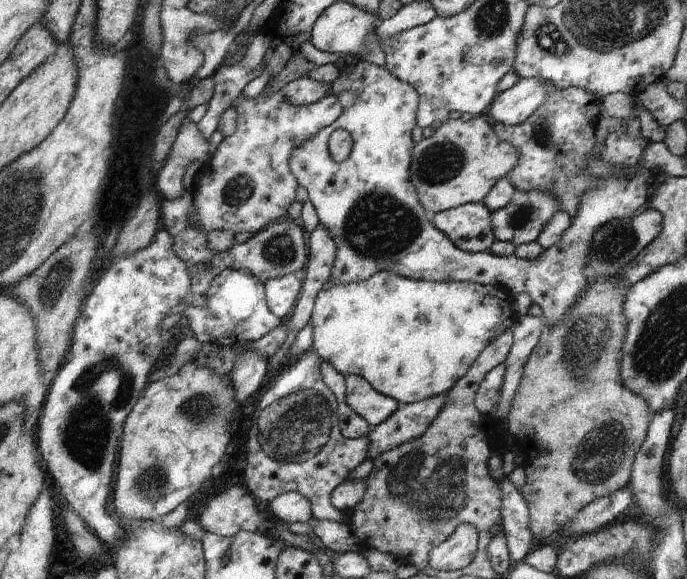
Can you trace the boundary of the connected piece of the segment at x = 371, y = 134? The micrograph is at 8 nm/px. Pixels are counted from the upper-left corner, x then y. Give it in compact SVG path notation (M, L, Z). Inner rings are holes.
M359 61L355 66L354 70L350 72L350 74L340 74L333 83L328 84L328 92L333 93L334 95L342 94L342 92L358 92L358 98L356 98L356 102L354 102L354 106L350 106L348 110L343 110L342 114L339 116L338 120L335 120L330 126L324 128L324 130L320 130L316 136L312 136L310 140L304 142L304 144L300 144L294 152L292 152L290 158L290 168L292 169L292 174L296 177L298 184L303 188L306 188L308 192L309 201L312 203L312 206L316 209L318 218L321 222L321 225L328 230L328 234L330 234L330 238L334 240L336 245L336 262L334 262L334 268L332 268L332 276L330 276L328 282L326 283L327 286L330 284L348 284L350 282L360 282L363 280L368 280L368 278L372 278L374 274L378 274L378 272L389 270L394 274L394 276L402 276L402 278L410 278L410 280L425 280L426 282L471 282L474 284L482 285L492 285L492 286L499 286L500 288L504 288L508 292L511 292L513 295L515 294L529 294L532 302L534 304L538 304L542 309L542 314L544 314L547 318L546 325L556 326L562 318L564 318L564 314L568 312L568 310L572 310L572 306L576 304L576 301L581 297L583 292L586 290L587 284L591 281L589 273L586 273L588 267L588 254L590 254L590 244L592 244L592 236L596 234L596 230L598 228L602 228L604 224L608 224L610 220L622 220L622 218L632 217L632 214L640 208L640 206L647 206L648 205L648 198L649 196L649 189L651 188L651 181L655 178L653 175L653 171L650 170L642 170L640 166L638 166L638 162L640 162L640 156L642 156L642 152L644 149L649 146L650 141L642 134L640 134L640 120L637 118L622 118L622 124L626 124L626 132L608 132L606 134L606 138L604 138L604 150L600 152L600 159L602 159L606 164L612 164L614 166L614 170L624 169L624 172L630 172L628 176L622 172L620 176L618 176L618 172L614 174L614 176L608 176L608 178L602 178L602 180L598 180L598 184L596 184L596 188L592 188L592 190L586 190L584 194L582 194L582 198L580 198L580 204L578 204L578 214L574 216L574 218L570 218L570 228L566 230L564 234L562 234L562 238L551 246L550 248L544 249L544 252L535 259L519 259L515 254L512 256L508 256L508 258L502 258L492 254L491 252L484 251L480 253L470 253L466 252L457 246L452 244L452 240L446 236L446 234L442 234L440 230L436 228L431 222L431 216L428 215L427 210L420 204L420 200L417 196L416 188L411 183L410 180L410 163L412 158L412 153L414 150L415 142L412 140L412 130L415 126L417 126L417 110L419 107L419 100L420 96L418 96L418 92L410 86L410 84L402 82L399 78L396 78L393 74L388 72L387 68L380 68L380 66L369 63L368 61ZM338 128L344 128L344 130L348 130L353 138L353 147L350 152L348 158L346 158L343 162L335 162L332 157L330 157L330 152L328 151L328 138L330 138L330 134L337 130Z

